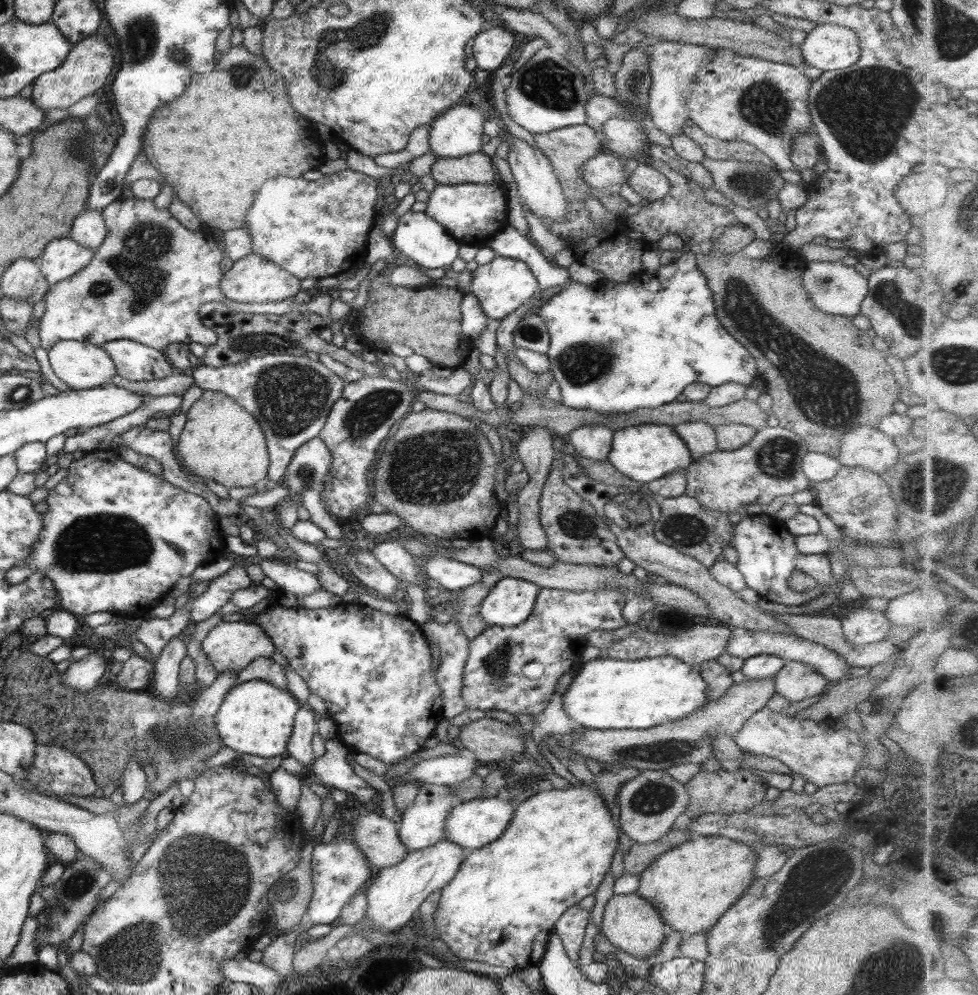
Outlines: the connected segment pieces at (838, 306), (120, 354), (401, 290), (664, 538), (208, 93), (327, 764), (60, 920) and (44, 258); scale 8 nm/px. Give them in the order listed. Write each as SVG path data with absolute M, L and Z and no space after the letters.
M842 261L805 263L803 283L809 297L822 312L840 316L852 317L860 313L869 291L868 279Z
M112 340L102 348L112 358L117 375L126 380L142 382L172 376L174 367L170 365L164 352L140 342Z
M383 264L385 275L377 275L370 283L370 298L364 308L358 310L352 326L358 328L355 337L364 349L386 350L399 343L414 350L434 366L454 370L462 367L474 348L472 341L461 330L462 301L465 293L456 288L440 285L406 287L388 284L392 266Z
M685 494L676 498L659 500L659 505L661 517L654 529L658 541L693 556L708 568L721 558L726 548L733 546L735 524L730 521L728 513L706 508L696 498Z
M243 45L218 56L212 72L194 74L176 102L154 112L144 136L144 152L150 164L160 170L176 196L206 222L207 229L218 228L223 232L245 226L246 214L268 178L300 178L304 172L317 170L324 164L327 158L322 145L317 130L298 122L298 114L288 102L284 77L277 74L263 56L248 52Z
M337 737L326 739L324 754L312 762L306 775L328 790L338 788L371 803L380 792L354 773L353 766L346 761L346 755L350 752L350 748Z
M80 853L76 861L70 863L56 885L52 886L57 895L57 904L39 917L39 926L35 932L34 950L38 953L46 945L60 948L61 944L70 941L78 925L86 922L97 904L99 894L104 890L112 875L102 868L94 859Z
M70 236L55 238L41 252L41 271L49 284L53 285L88 266L94 255L94 249L79 245Z

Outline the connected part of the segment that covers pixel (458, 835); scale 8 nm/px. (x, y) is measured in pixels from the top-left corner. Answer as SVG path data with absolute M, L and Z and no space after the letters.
M496 796L460 802L454 806L452 811L448 812L446 827L444 827L444 840L454 842L469 852L482 849L482 846L498 841L498 838L506 833L516 806L517 804L508 798L500 799Z

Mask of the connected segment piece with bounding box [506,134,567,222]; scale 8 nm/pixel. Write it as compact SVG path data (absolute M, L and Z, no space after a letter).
M508 134L507 143L509 146L508 158L514 180L518 185L518 194L521 198L524 210L528 208L537 214L542 222L546 219L559 221L567 213L567 202L563 193L560 181L553 171L550 159L537 147L531 146L520 138Z

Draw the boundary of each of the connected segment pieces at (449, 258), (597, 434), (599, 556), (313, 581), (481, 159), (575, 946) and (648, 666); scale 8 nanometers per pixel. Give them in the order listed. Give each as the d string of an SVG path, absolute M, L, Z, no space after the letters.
M410 210L400 216L393 235L392 246L424 268L450 268L452 262L459 255L460 242L424 211L414 212Z
M586 422L584 426L574 429L566 438L569 448L574 448L589 459L602 462L611 451L614 431L604 425L594 425Z
M558 468L550 470L541 494L540 520L548 538L548 550L558 561L577 565L591 564L614 566L624 558L617 536L610 530L610 523L601 517L591 502L585 501L562 480Z
M262 559L261 566L265 576L276 582L277 588L290 592L296 597L308 596L321 589L318 575L296 569L294 564L276 563Z
M482 150L460 158L438 158L432 165L431 176L438 185L490 184L498 178L491 157Z
M576 903L569 906L553 926L554 932L562 940L567 956L576 964L580 961L580 950L584 944L584 932L588 928L590 916L590 911L585 911Z
M655 656L640 660L614 660L610 657L581 664L568 692L564 695L564 710L579 727L586 729L646 730L680 720L701 709L708 698L709 688L697 667L673 656Z

